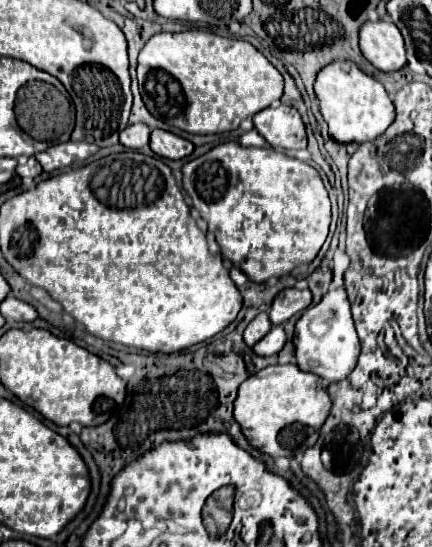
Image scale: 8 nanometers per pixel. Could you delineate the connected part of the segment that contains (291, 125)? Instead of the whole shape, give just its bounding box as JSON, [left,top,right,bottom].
[253,106,307,150]

